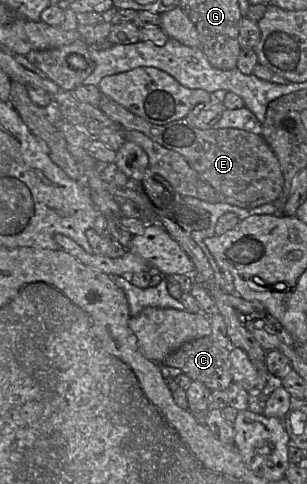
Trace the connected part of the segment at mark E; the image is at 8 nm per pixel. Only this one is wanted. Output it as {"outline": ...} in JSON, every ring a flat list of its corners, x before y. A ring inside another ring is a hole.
{"outline":[[104,96,98,108,123,128,139,131,161,146,181,154,197,174,214,188,219,201,253,209,273,203,282,193,284,178,279,161,262,134,238,128,201,130,185,119,157,125]]}

